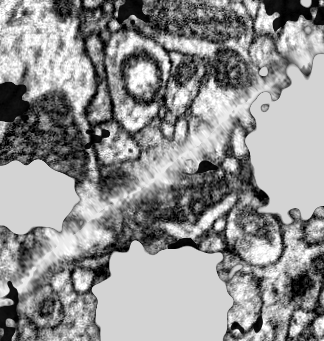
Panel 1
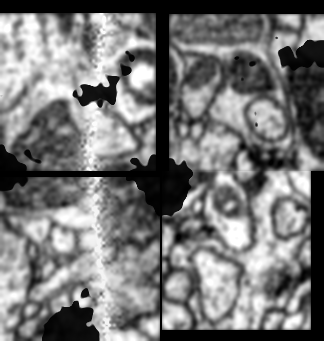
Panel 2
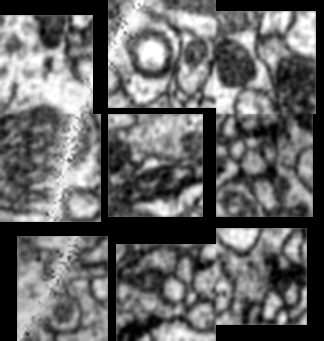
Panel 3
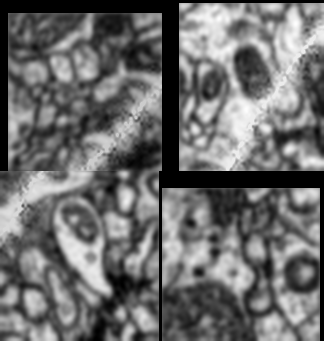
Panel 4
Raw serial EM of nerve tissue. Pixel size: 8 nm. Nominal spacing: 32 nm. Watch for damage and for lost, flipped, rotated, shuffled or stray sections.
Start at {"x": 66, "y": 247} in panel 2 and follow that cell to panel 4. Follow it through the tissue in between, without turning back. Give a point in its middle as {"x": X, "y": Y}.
{"x": 61, "y": 68}

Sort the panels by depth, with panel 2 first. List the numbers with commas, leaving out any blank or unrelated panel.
2, 1, 3, 4

